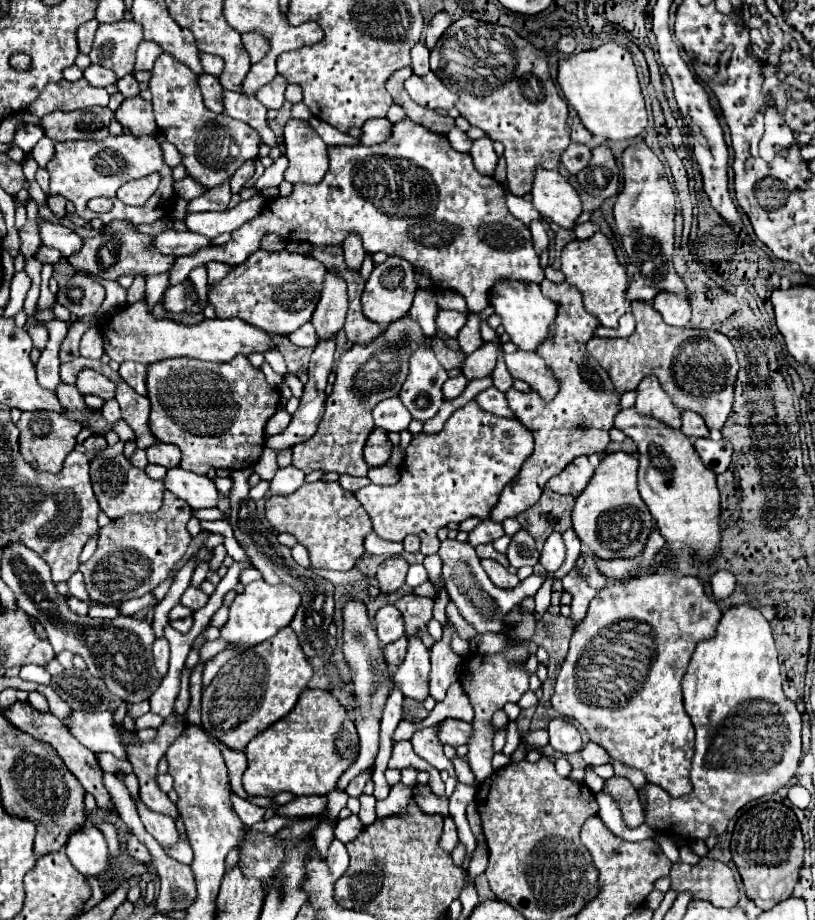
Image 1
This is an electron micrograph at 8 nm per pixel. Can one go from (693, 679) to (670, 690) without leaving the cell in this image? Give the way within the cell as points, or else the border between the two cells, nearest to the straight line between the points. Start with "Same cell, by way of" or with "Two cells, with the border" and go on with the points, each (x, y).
Two cells, with the border (695, 739), (695, 728), (683, 703), (681, 681), (688, 669), (688, 664), (692, 659), (696, 646), (701, 641), (716, 637), (717, 630)

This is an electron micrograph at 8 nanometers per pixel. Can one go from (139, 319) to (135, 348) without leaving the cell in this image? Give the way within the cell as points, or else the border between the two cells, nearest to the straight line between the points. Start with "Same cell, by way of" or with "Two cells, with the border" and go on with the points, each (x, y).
Same cell, by way of (147, 337)

